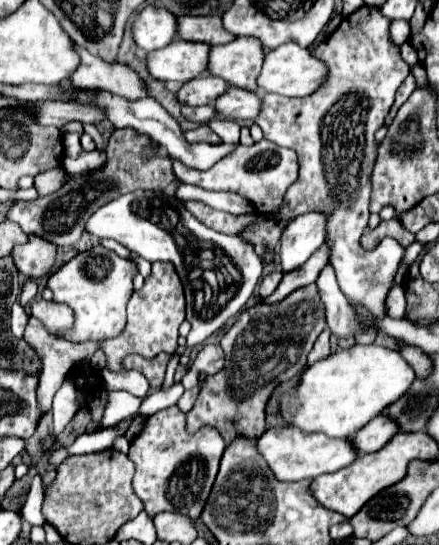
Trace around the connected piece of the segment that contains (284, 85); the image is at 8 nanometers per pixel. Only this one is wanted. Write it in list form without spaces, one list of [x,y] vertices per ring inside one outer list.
[[[290,42],[290,44],[282,44],[266,54],[258,82],[264,92],[274,92],[280,96],[310,96],[310,92],[316,92],[326,82],[326,78],[328,78],[326,62],[312,56],[312,52],[308,48],[302,48],[294,42]]]

